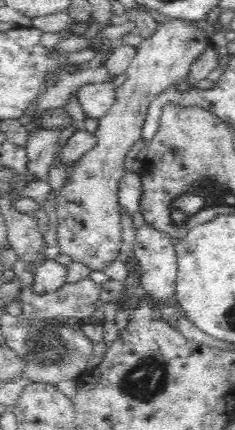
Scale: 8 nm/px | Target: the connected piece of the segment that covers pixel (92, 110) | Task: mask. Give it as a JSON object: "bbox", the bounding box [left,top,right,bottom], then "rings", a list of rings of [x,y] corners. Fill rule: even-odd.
{"bbox":[78,82,118,119],"rings":[[[111,82],[87,84],[78,89],[78,97],[84,114],[92,119],[104,118],[117,104],[118,88]]]}

